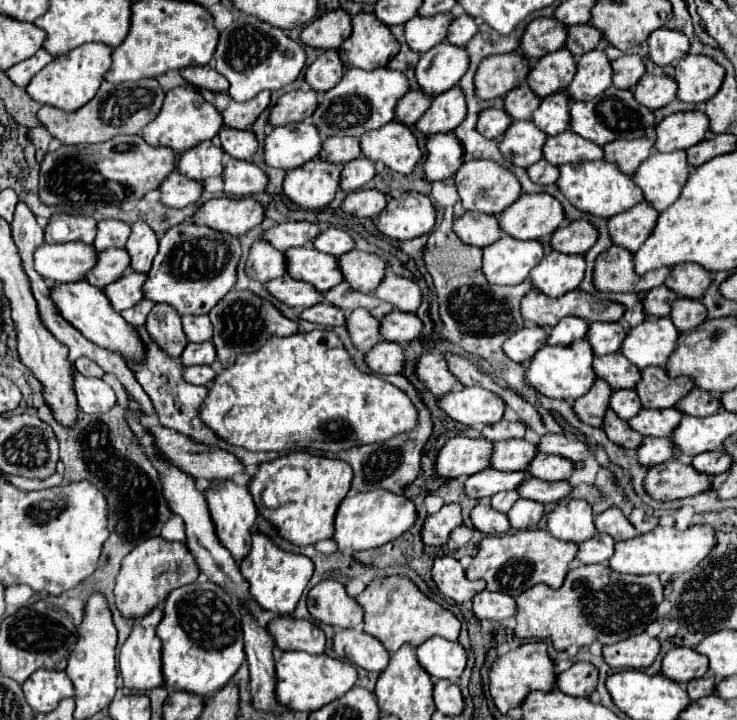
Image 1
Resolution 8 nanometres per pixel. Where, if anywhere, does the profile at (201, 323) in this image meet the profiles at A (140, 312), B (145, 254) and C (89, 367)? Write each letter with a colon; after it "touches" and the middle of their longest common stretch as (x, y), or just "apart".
A: apart
B: apart
C: apart

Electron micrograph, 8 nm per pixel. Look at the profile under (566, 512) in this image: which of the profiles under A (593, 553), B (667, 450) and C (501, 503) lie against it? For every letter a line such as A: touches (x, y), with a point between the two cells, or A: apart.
A: touches (587, 539)
B: apart
C: apart

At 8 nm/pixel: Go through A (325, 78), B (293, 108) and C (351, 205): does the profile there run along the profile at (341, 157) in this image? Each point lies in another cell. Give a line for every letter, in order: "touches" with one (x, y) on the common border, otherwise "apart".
A: apart
B: apart
C: apart

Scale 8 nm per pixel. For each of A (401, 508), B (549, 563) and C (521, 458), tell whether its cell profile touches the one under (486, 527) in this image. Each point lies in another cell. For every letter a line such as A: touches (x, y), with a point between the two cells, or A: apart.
A: apart
B: touches (497, 534)
C: apart

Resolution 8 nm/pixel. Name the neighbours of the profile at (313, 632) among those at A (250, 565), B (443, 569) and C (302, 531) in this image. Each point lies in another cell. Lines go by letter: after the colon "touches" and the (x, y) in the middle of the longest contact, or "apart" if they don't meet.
A: touches (282, 615)
B: apart
C: apart

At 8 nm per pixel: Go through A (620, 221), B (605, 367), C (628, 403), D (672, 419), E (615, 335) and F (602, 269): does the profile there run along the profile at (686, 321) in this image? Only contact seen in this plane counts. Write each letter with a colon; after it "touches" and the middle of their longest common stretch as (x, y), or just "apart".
A: apart
B: apart
C: apart
D: apart
E: apart
F: apart

